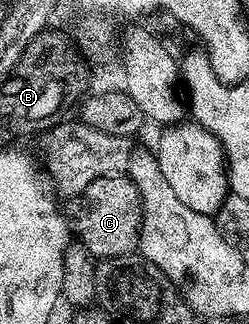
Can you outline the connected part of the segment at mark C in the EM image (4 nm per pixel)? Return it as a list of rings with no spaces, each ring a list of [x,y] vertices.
[[[125,175],[115,177],[99,177],[99,181],[91,181],[85,194],[80,196],[81,203],[81,235],[79,242],[92,253],[94,260],[114,259],[134,254],[141,241],[141,198],[135,189],[133,180]]]

